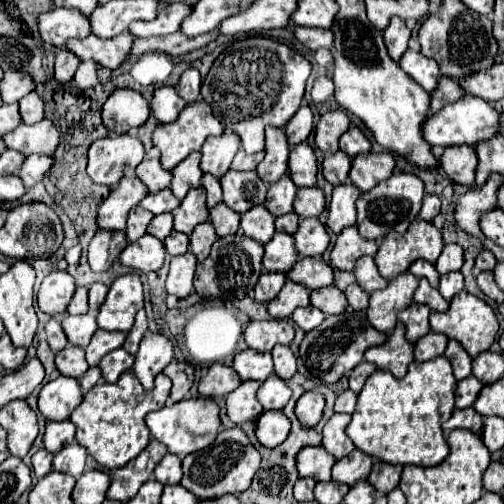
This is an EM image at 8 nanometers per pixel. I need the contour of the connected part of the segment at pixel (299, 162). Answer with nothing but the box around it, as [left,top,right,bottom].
[288,143,316,187]

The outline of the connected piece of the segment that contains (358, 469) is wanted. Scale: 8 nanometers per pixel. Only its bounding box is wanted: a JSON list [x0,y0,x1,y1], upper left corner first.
[332,449,372,487]

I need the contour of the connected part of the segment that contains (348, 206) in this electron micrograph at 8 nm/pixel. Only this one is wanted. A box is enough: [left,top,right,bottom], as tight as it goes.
[328,181,360,235]

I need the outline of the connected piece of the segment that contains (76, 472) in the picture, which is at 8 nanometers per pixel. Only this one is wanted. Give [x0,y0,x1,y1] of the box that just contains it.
[54,443,88,479]

